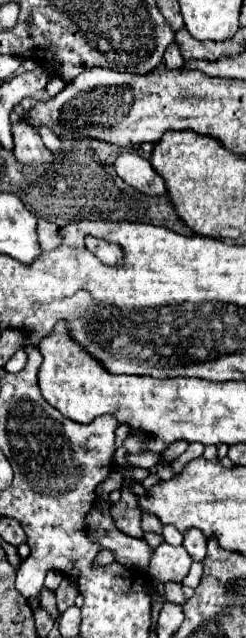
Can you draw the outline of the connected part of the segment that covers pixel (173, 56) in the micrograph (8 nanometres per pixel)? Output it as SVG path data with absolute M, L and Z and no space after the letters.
M172 43L172 47L168 47L168 51L164 53L164 65L168 69L176 69L176 67L182 67L184 59L180 55L180 47L176 47L176 43Z

